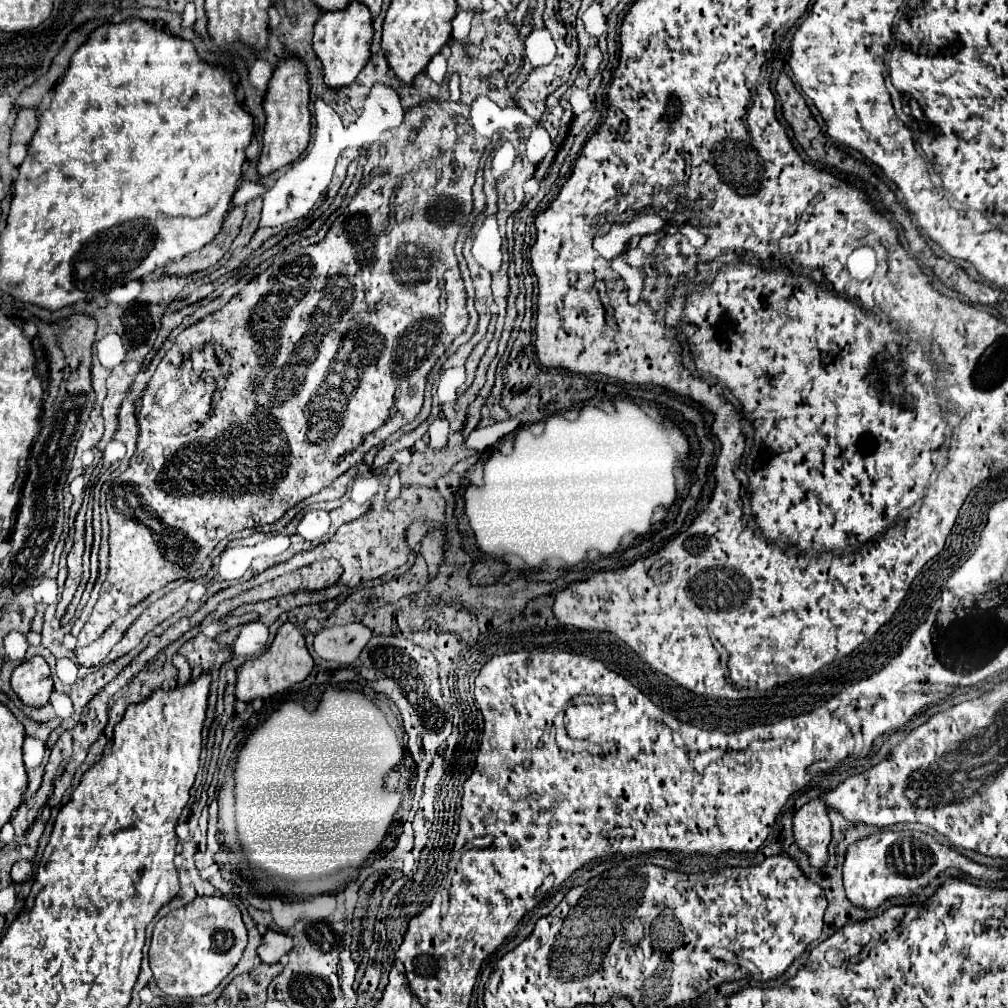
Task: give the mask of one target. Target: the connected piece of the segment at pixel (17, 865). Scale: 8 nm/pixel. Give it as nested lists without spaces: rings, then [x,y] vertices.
[[[18,860],[12,866],[12,880],[14,882],[24,882],[32,874],[32,862],[30,860]]]

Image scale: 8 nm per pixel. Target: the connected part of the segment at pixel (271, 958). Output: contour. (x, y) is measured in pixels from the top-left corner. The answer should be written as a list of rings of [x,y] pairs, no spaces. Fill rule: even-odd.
[[[268,930],[262,936],[262,944],[258,946],[258,956],[264,964],[276,964],[290,950],[292,950],[292,938],[288,934]]]

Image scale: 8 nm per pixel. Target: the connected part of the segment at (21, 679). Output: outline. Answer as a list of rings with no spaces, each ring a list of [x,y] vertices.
[[[34,656],[22,662],[14,668],[10,686],[26,706],[42,708],[54,690],[48,662],[42,656]]]

